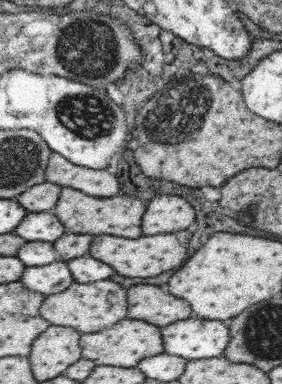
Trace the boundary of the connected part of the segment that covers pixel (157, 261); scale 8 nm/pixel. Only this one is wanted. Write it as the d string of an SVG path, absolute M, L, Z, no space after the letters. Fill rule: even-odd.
M161 233L139 239L99 235L91 243L91 255L99 261L107 261L107 265L111 265L123 277L155 277L159 273L179 267L187 259L187 249L177 241L173 233Z

